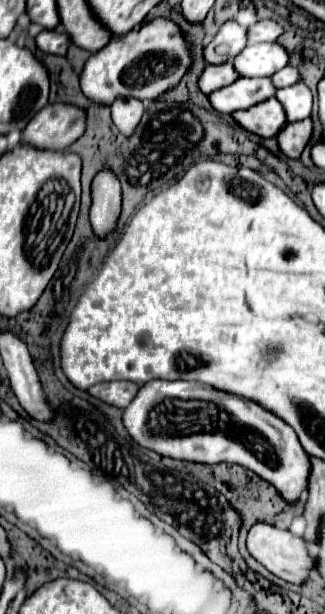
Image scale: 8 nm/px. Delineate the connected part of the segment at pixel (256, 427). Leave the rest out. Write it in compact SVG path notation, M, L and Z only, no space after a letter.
M147 381L123 413L129 435L143 447L179 461L237 463L269 481L289 503L307 489L309 455L295 431L265 407L191 381Z

